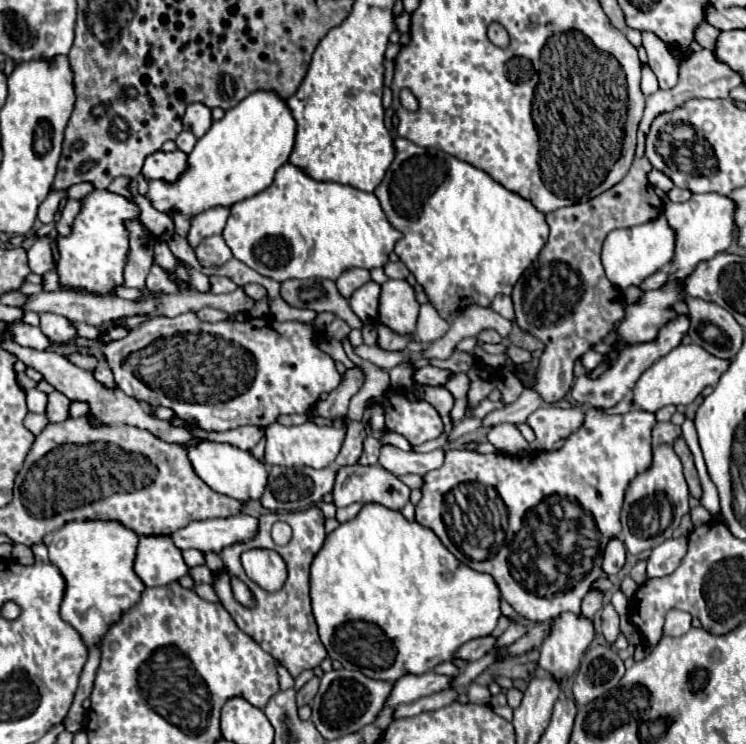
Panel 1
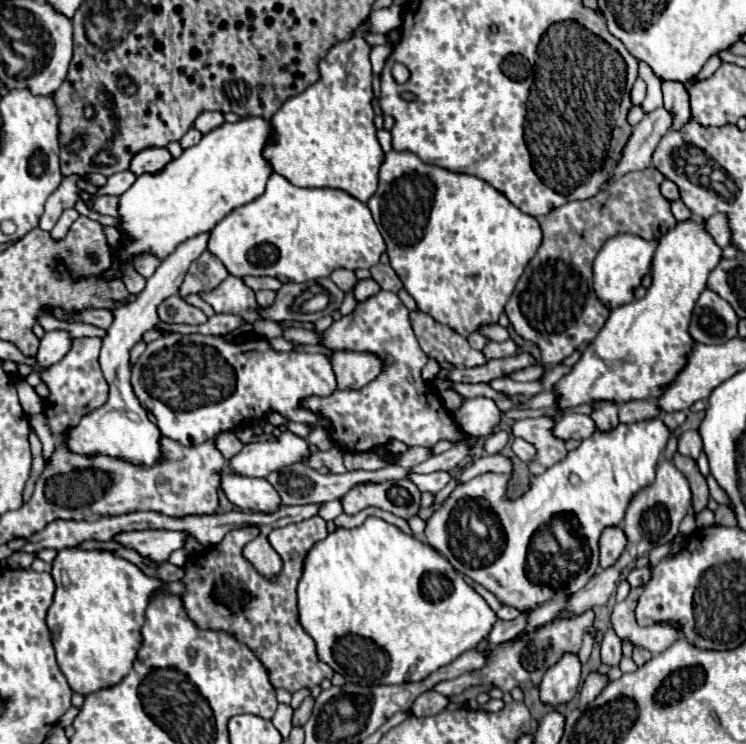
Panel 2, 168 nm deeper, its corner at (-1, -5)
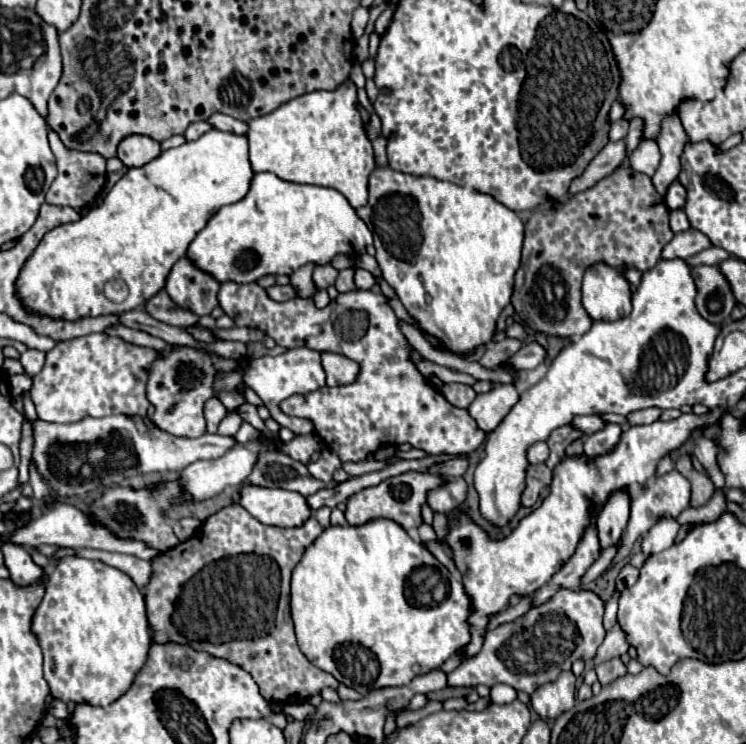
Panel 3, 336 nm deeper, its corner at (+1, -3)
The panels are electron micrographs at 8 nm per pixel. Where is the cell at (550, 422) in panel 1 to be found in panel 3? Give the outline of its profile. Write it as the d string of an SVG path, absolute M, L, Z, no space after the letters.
M588 415L588 417L576 417L572 421L572 425L578 427L580 431L584 431L586 435L592 435L592 433L600 431L606 425L606 421L600 415Z

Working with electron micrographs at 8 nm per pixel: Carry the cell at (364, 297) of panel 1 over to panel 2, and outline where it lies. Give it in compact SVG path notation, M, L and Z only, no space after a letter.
M364 279L364 281L358 281L358 285L354 287L354 299L358 303L362 303L362 301L374 297L378 291L380 291L380 287L374 279Z

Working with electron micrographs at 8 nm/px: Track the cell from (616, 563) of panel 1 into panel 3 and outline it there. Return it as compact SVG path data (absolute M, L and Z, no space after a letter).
M620 489L620 493L612 493L608 501L600 507L596 515L596 527L602 549L618 543L622 537L630 513L630 495L626 489Z

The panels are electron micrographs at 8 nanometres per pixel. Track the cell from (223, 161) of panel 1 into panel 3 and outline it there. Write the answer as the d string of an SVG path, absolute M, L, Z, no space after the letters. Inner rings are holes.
M212 129L200 139L184 143L176 149L162 151L142 167L132 167L128 173L106 193L98 207L90 207L80 221L58 225L50 229L40 245L34 249L32 257L20 269L16 281L16 295L24 309L36 315L48 315L52 319L78 321L82 317L98 317L110 313L124 313L142 307L150 297L154 297L166 283L172 265L186 255L190 241L208 219L222 207L240 201L248 189L254 171L248 161L248 139L244 135L224 133ZM110 279L122 279L130 293L124 303L112 303L104 295L104 285Z

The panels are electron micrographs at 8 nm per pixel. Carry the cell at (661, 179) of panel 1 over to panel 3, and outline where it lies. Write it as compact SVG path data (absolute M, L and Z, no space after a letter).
M674 181L666 193L666 205L668 209L682 209L684 203L686 203L686 189L678 181Z

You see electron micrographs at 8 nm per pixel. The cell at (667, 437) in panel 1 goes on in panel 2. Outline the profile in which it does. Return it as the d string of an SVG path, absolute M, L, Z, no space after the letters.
M694 429L684 431L678 439L678 453L696 459L700 455L700 451L702 451L702 439L700 439L698 431L694 431Z

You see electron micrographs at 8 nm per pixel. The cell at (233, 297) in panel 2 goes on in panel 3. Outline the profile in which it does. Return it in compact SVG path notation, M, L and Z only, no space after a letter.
M222 283L220 293L218 293L220 307L228 317L236 321L238 327L254 327L270 335L276 345L286 347L286 349L296 349L296 347L308 347L318 353L332 351L346 355L348 359L356 361L360 365L360 373L356 381L348 385L338 385L338 387L322 387L306 395L292 395L280 403L280 409L286 415L292 417L304 417L312 421L316 435L322 439L322 443L334 451L342 461L362 461L376 449L388 445L402 445L410 443L416 449L422 449L430 455L440 455L440 453L452 453L452 455L472 455L486 439L486 433L476 425L476 421L470 417L466 409L454 407L448 403L448 399L434 391L422 373L414 367L410 361L410 345L406 337L398 329L398 317L394 315L392 307L388 305L386 297L382 293L372 293L372 291L348 291L348 293L338 293L336 299L332 299L324 309L314 305L314 299L304 301L304 297L294 297L288 301L272 301L258 283L248 283L248 285L238 285L238 283Z

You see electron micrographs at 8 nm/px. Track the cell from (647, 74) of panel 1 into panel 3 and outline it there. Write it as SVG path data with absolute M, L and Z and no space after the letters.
M624 119L616 121L616 123L610 127L610 131L608 131L610 141L620 141L620 139L624 139L626 135L628 135L628 123L626 123Z

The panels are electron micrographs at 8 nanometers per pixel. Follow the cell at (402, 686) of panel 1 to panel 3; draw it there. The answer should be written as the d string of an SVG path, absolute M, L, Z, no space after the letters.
M560 589L544 605L532 607L530 613L514 619L512 623L498 625L486 633L484 647L478 655L464 659L450 675L452 687L476 687L480 683L492 687L506 683L516 691L534 693L540 685L556 681L562 671L570 671L576 659L588 661L604 641L604 615L606 601L588 589Z

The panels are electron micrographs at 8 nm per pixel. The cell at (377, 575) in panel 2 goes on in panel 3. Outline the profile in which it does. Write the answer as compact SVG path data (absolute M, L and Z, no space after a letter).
M374 519L360 527L354 527L354 525L326 527L324 533L304 551L304 557L292 571L290 609L292 609L292 621L294 621L298 647L308 657L308 661L312 665L316 665L318 669L334 675L340 683L356 689L362 695L366 695L372 689L400 687L418 675L430 673L432 669L438 669L450 655L454 655L458 649L462 649L470 641L470 631L468 631L468 623L466 623L468 615L470 615L470 599L468 599L462 583L450 575L450 571L426 549L426 545L414 543L414 539L392 519Z

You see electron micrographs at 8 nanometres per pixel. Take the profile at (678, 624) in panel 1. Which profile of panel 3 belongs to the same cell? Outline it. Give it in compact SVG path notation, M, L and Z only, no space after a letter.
M620 625L612 627L608 633L606 633L606 639L602 641L600 649L596 651L594 655L594 665L600 665L604 661L610 661L612 657L620 657L628 651L628 641L626 641L626 635L624 631L620 629Z

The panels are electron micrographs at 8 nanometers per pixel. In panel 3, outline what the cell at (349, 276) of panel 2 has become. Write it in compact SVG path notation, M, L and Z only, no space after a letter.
M318 265L314 269L314 273L312 273L312 281L314 281L316 287L324 287L326 289L328 285L334 285L336 275L338 275L338 271L332 265Z

